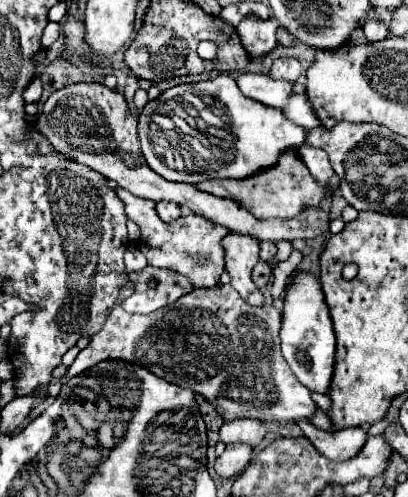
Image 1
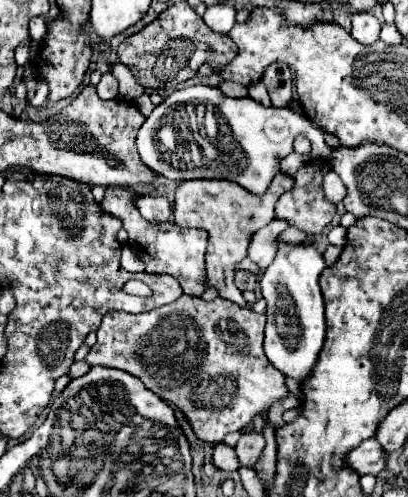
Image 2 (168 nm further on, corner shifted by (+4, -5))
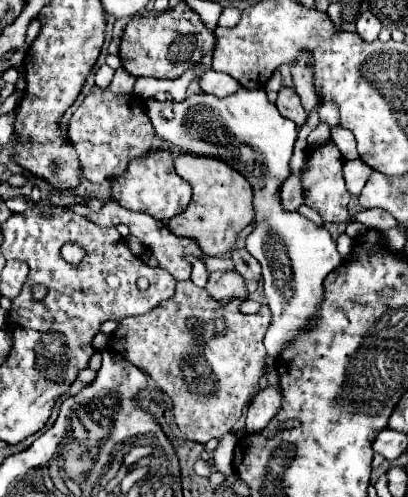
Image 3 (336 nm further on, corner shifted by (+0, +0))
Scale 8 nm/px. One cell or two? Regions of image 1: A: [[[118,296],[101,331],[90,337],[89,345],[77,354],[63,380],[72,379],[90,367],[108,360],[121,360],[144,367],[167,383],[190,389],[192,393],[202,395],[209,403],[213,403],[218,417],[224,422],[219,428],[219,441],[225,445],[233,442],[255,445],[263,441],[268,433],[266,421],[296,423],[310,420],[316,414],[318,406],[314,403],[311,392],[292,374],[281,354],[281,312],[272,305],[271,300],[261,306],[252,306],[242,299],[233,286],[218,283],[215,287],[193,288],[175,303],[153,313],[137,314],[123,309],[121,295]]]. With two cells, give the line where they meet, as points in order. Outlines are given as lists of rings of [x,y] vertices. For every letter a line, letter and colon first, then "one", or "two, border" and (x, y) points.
A: two, border (224, 422), (243, 418), (254, 418), (264, 422)

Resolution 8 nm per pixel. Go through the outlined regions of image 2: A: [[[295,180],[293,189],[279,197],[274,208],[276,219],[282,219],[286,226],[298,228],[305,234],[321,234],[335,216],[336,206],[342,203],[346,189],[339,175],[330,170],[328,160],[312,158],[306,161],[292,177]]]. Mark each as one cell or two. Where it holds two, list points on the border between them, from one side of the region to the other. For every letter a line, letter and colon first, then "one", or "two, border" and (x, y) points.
A: two, border (329, 168), (324, 174), (321, 186), (324, 197), (336, 205)

